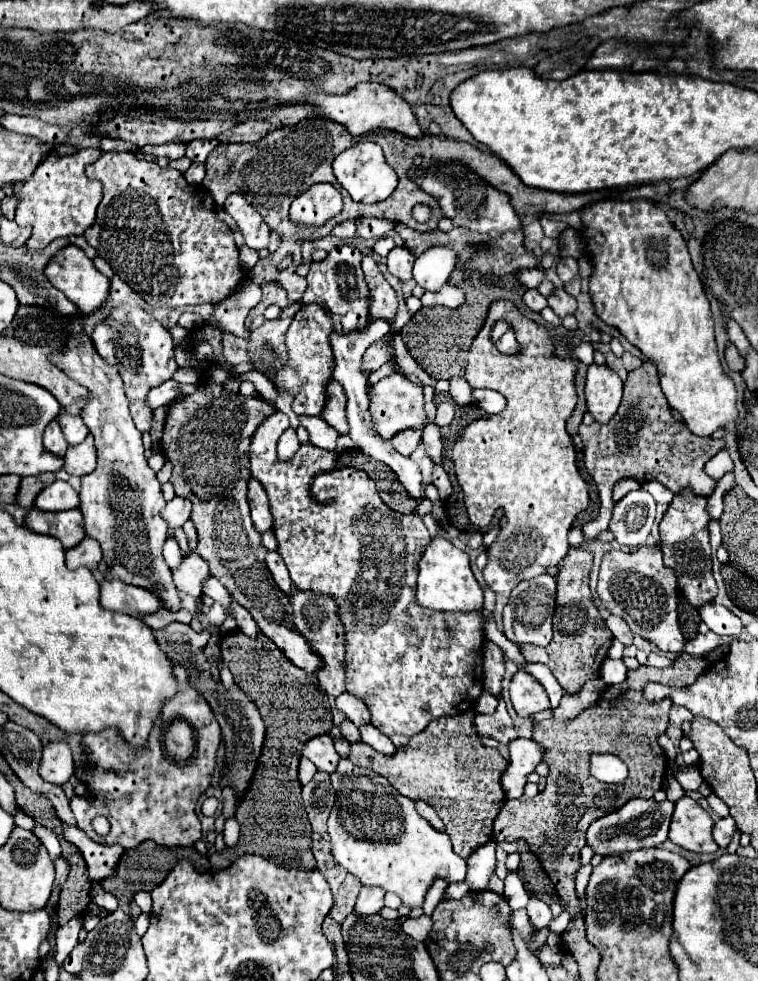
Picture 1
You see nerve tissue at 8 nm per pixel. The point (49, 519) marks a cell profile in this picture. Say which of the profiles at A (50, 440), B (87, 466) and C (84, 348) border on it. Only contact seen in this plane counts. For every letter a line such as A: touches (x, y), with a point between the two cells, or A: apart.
A: apart
B: apart
C: touches (83, 520)

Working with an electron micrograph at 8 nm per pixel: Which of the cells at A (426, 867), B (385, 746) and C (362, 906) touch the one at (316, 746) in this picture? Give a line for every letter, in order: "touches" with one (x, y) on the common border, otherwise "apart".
A: touches (336, 766)
B: apart
C: apart

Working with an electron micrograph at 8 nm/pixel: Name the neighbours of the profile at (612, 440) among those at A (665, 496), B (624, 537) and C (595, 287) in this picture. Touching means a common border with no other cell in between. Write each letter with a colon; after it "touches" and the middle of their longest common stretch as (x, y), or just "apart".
A: touches (661, 483)
B: touches (611, 515)
C: touches (659, 382)

